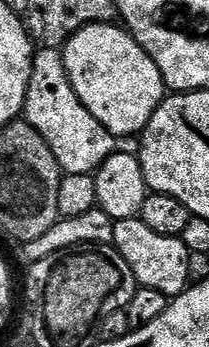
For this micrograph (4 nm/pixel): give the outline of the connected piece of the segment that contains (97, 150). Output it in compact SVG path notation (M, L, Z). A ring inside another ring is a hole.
M40 48L31 64L31 78L22 116L49 143L49 151L57 159L64 174L94 174L116 152L117 138L110 133L81 103L77 91L73 91L69 75L65 71L63 54L58 48Z

